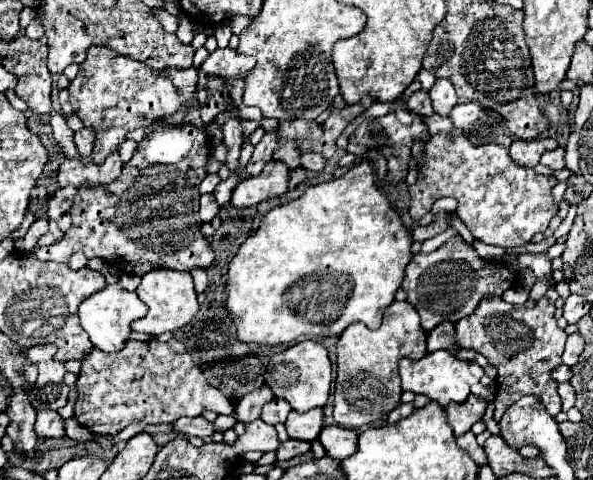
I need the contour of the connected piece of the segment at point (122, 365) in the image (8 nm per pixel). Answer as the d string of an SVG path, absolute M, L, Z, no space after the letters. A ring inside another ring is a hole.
M172 338L168 342L128 340L126 346L114 354L92 348L88 354L82 356L80 362L82 362L82 370L76 380L78 398L76 398L74 418L82 426L90 428L94 434L116 436L120 430L124 430L128 424L134 424L134 422L170 424L182 416L200 416L206 410L212 410L216 414L232 414L234 412L234 402L230 398L226 398L218 388L214 388L206 382L200 368L192 362L190 354L186 352L184 344L178 342L176 338Z

